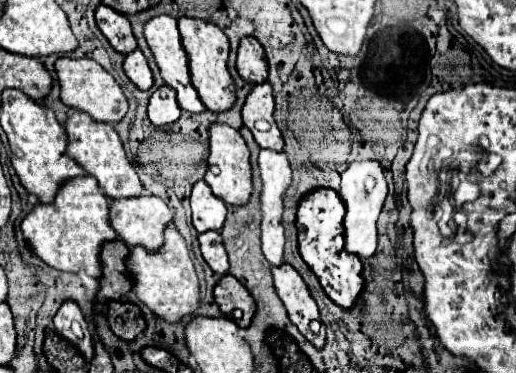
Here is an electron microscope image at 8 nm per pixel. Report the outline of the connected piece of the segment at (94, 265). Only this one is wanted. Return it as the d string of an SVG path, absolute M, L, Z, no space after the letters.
M83 175L67 181L53 203L35 205L35 209L21 223L25 241L33 253L57 271L67 273L87 273L101 279L101 245L115 241L117 233L109 223L109 201L101 193L95 177Z

